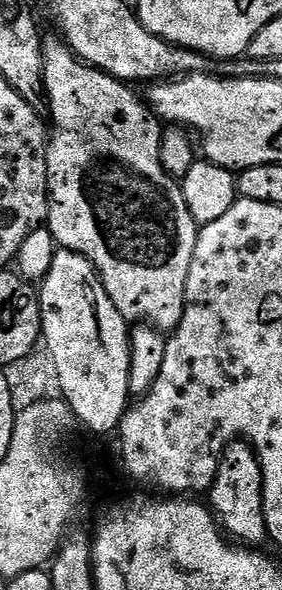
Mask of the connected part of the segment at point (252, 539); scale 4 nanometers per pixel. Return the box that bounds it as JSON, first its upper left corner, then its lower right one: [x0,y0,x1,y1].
[207,439,266,547]

